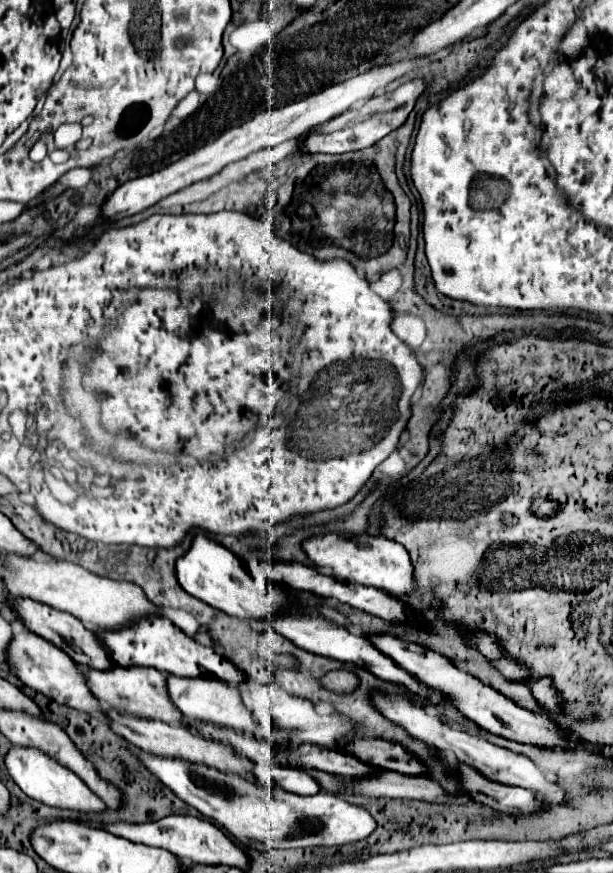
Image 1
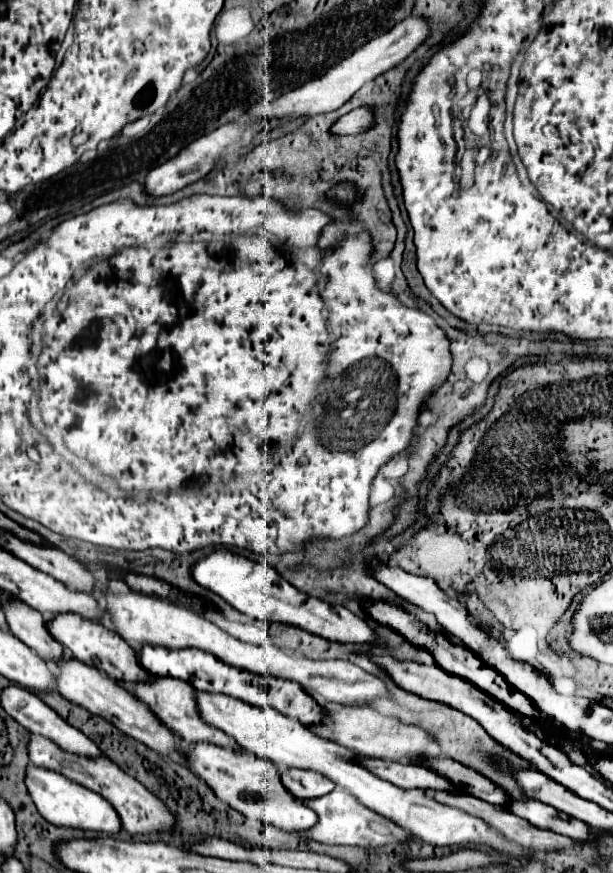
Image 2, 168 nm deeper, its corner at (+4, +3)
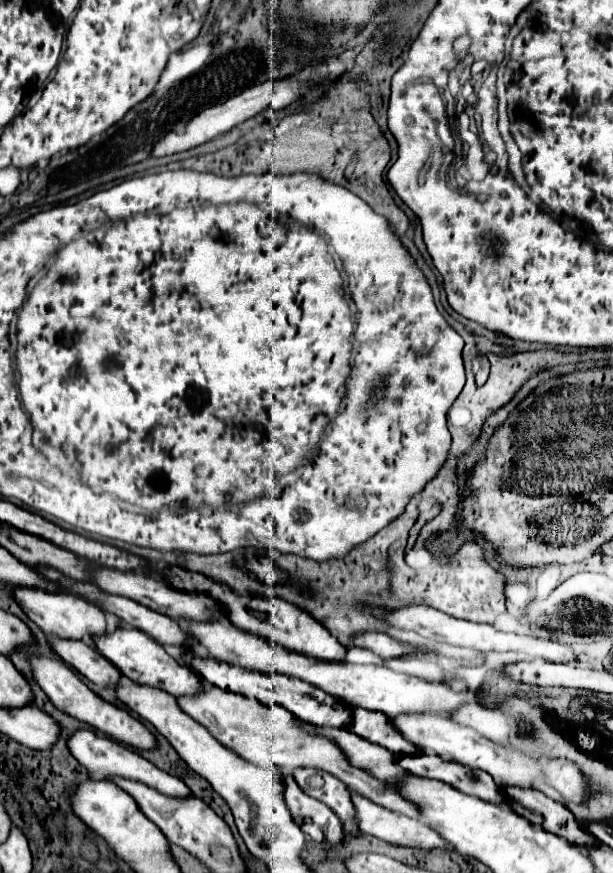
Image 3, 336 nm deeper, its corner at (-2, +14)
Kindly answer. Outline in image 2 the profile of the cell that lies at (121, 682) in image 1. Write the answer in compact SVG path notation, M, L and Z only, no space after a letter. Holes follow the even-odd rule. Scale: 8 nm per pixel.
M152 677L152 681L148 683L120 683L124 689L128 689L132 695L136 695L140 701L144 701L158 717L160 721L170 727L178 737L184 739L184 743L196 743L196 741L210 741L212 745L222 745L224 749L238 749L242 751L240 745L234 745L234 741L230 741L230 737L226 737L226 733L222 733L220 729L214 729L212 725L206 725L206 721L202 721L198 717L198 705L194 705L194 693L196 689L192 685L188 685L188 681L180 681L174 677Z

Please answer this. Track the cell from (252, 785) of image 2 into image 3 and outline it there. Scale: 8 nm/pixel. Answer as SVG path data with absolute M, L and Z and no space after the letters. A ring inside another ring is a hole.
M284 774L284 800L296 824L312 840L316 842L328 840L332 846L342 840L340 818L326 804L304 794L290 774Z

